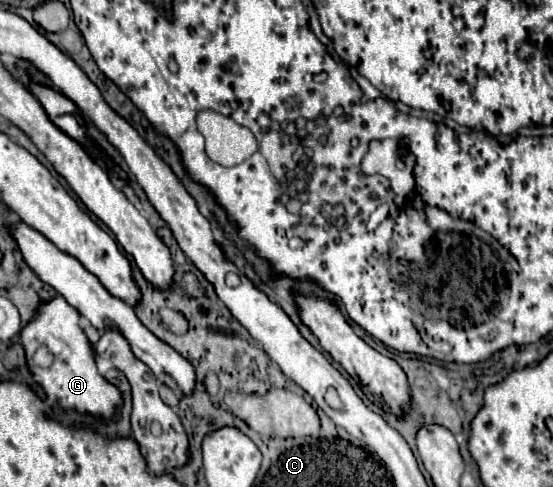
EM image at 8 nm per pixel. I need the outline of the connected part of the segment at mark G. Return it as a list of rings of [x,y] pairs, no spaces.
[[[53,296],[47,300],[39,300],[35,306],[35,314],[29,324],[21,330],[21,342],[27,352],[27,362],[39,348],[47,348],[53,354],[53,364],[49,368],[31,366],[35,380],[43,386],[47,398],[61,408],[75,408],[79,412],[89,412],[93,416],[103,416],[109,420],[117,406],[121,404],[121,394],[115,386],[103,380],[97,374],[97,366],[93,360],[93,348],[79,326],[79,312],[65,302],[63,296]]]

